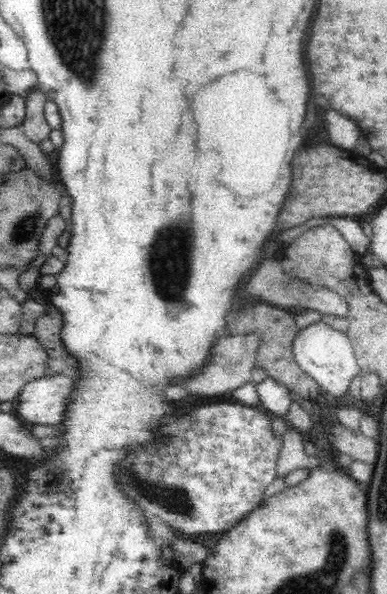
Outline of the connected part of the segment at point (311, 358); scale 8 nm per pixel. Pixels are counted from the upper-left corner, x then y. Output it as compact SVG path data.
M320 320L300 330L293 339L292 353L300 369L332 397L342 397L349 393L352 378L361 375L357 357L354 355L354 346L347 334L348 332L334 330Z

